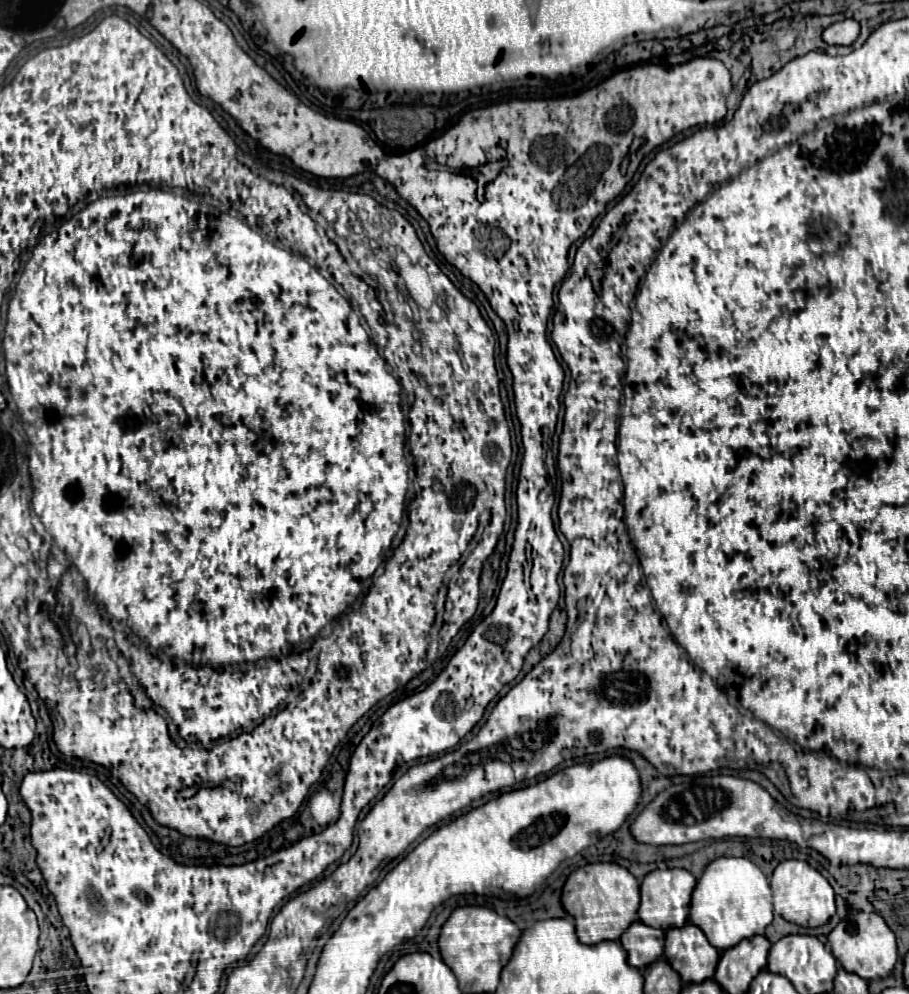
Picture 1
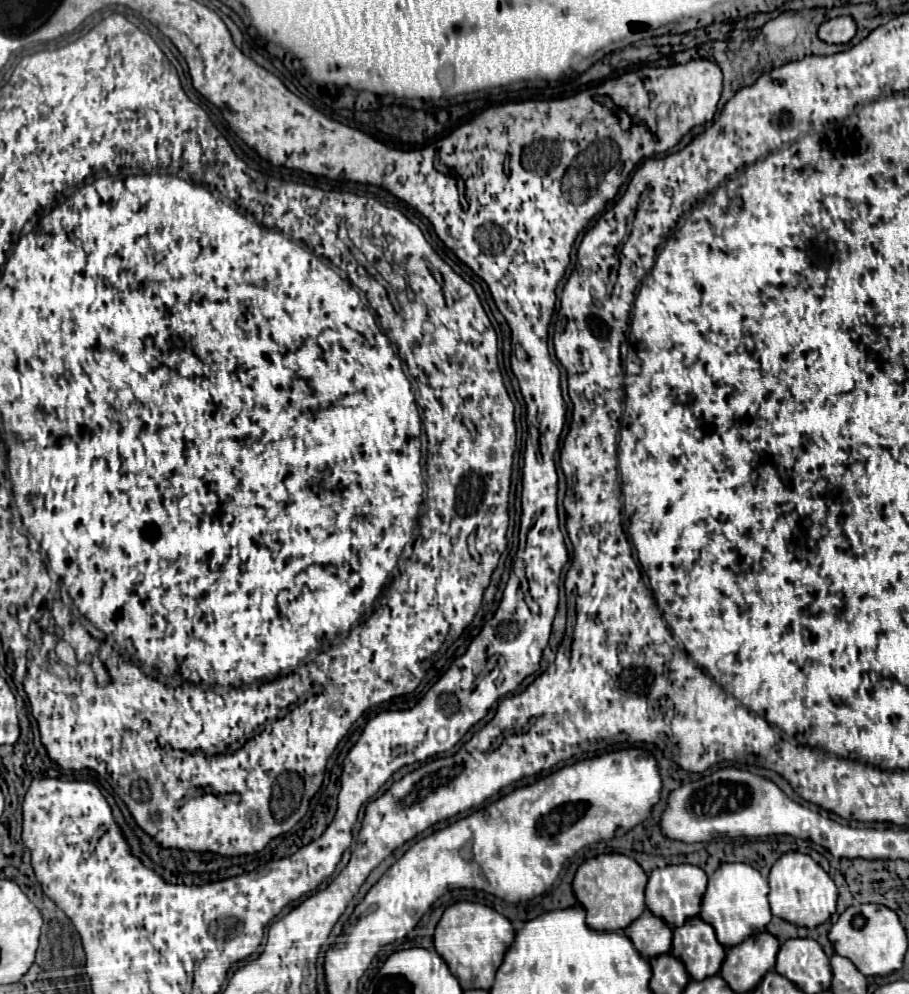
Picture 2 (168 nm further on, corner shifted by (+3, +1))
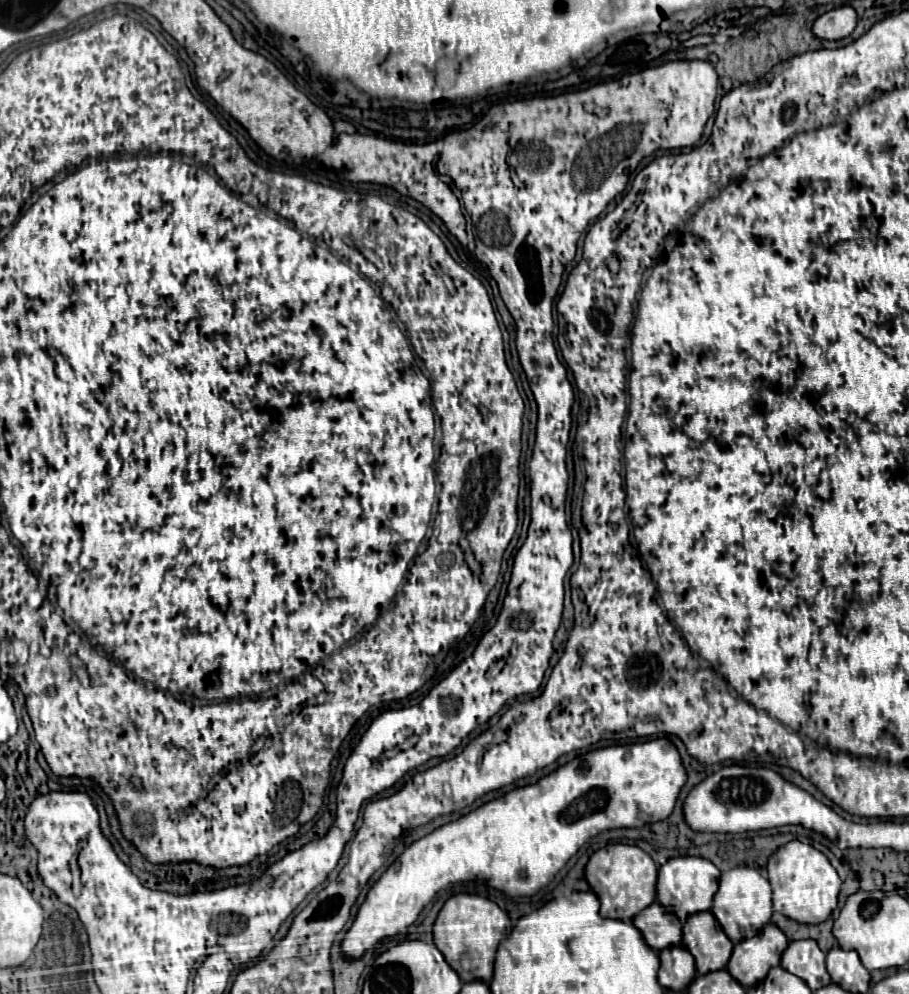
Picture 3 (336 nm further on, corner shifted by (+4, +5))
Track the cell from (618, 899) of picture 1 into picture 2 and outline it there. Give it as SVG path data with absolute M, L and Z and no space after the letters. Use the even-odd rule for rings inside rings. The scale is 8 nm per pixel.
M602 854L596 858L586 860L576 876L574 876L574 894L578 902L586 908L586 922L594 930L624 930L630 926L644 910L644 888L648 884L648 876L642 870L642 866L624 854Z

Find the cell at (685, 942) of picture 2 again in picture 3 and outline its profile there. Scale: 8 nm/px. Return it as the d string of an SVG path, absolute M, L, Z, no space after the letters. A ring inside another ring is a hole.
M711 912L691 914L683 924L683 946L693 954L699 974L723 970L733 944Z

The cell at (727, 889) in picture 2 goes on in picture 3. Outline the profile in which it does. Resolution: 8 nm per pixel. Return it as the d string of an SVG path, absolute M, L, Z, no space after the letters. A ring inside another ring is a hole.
M737 866L733 870L723 872L719 878L719 890L715 892L711 912L731 942L753 938L769 922L773 914L769 880L763 878L755 868L747 868L747 866Z

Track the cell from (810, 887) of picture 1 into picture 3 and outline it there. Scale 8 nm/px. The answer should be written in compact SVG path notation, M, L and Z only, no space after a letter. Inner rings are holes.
M789 842L781 846L767 864L769 882L773 888L773 910L785 914L787 918L801 924L819 924L829 918L829 914L837 908L837 896L841 888L841 880L835 868L829 864L825 854L815 850L811 844Z

